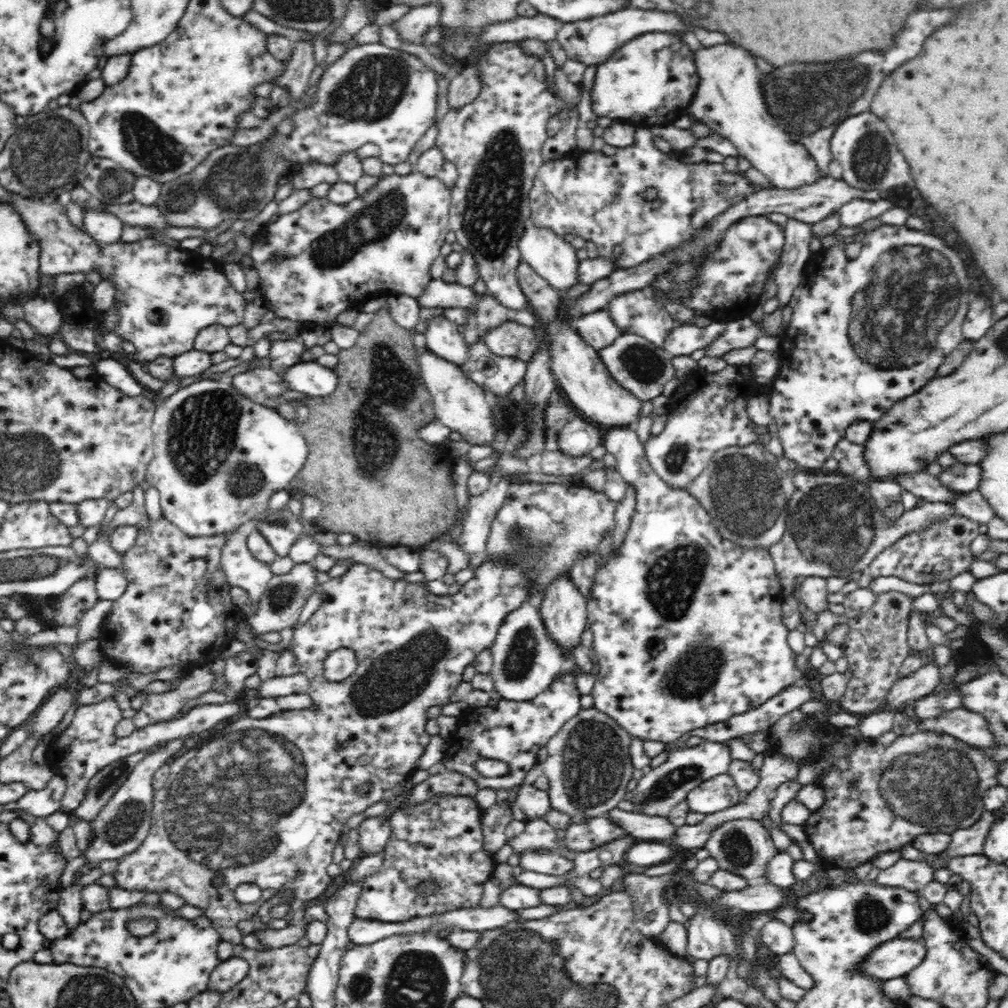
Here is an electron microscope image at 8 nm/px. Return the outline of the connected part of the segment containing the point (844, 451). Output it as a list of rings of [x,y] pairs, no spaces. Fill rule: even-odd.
[[[840,439],[832,457],[838,461],[838,471],[842,475],[850,475],[862,483],[869,485],[872,478],[864,458],[864,445],[857,445],[848,439]]]

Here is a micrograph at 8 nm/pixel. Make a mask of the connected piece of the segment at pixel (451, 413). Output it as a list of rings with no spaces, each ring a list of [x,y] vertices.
[[[433,352],[420,354],[415,364],[418,364],[424,385],[430,391],[436,420],[450,430],[459,432],[462,439],[471,445],[486,446],[494,442],[496,425],[481,385],[468,378],[456,363],[440,358]]]

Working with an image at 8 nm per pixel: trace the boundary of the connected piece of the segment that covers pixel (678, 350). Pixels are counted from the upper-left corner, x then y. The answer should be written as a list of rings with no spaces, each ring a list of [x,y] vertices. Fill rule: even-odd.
[[[712,319],[706,327],[696,327],[686,323],[676,324],[665,338],[663,349],[670,356],[690,356],[694,350],[706,348],[714,338],[718,338],[727,328],[726,320]]]

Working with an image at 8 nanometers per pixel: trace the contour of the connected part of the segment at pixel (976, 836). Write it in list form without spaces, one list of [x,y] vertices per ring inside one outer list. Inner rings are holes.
[[[984,811],[980,818],[968,828],[958,828],[951,833],[950,846],[941,853],[944,859],[983,854],[983,843],[991,829],[998,811]]]

